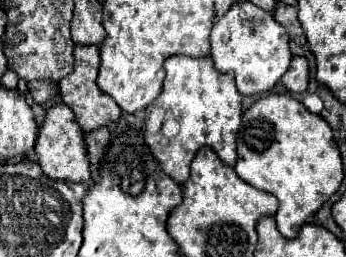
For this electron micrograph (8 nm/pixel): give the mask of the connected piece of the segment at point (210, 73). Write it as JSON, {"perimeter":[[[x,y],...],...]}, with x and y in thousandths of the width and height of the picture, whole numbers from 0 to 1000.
{"perimeter":[[[509,210],[474,233],[474,272],[480,304],[468,366],[425,416],[413,498],[422,560],[434,568],[445,615],[457,615],[457,630],[468,638],[468,661],[514,716],[538,708],[549,685],[549,630],[578,568],[607,568],[647,638],[671,646],[685,615],[682,514],[694,498],[694,451],[699,451],[699,397],[676,327],[676,296],[624,272],[607,218],[555,226]]]}

